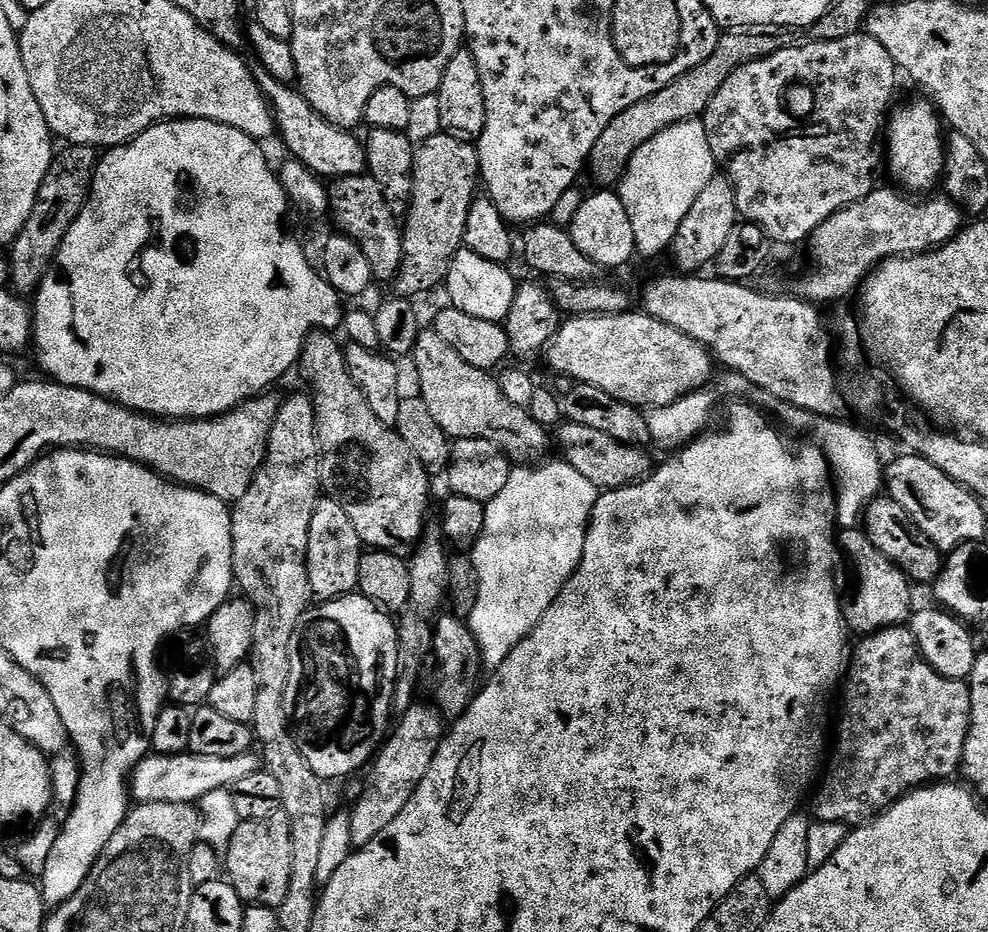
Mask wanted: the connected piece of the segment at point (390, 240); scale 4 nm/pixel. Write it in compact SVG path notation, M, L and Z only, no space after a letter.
M367 174L363 176L341 176L327 185L328 211L330 220L337 224L339 231L354 241L366 254L370 262L373 281L395 281L402 262L402 228L397 217L393 216L378 182Z

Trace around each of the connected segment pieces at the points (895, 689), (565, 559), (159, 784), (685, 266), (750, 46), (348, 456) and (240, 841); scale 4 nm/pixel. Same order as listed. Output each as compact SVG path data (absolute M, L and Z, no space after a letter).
M899 626L893 628L884 628L880 632L872 635L865 635L861 639L860 645L853 647L850 652L850 663L846 668L846 679L843 681L842 688L844 692L844 705L840 708L840 721L834 724L834 744L836 740L836 749L831 749L830 759L826 764L826 771L822 776L822 783L815 789L816 792L816 820L822 822L842 822L849 826L859 826L867 824L869 820L876 819L881 812L884 812L895 800L905 796L908 792L916 788L923 788L926 784L933 782L944 782L961 771L964 763L964 747L966 746L966 734L970 726L970 690L967 683L962 680L951 680L938 670L929 666L924 657L920 655L919 648L916 647L916 639L912 636L912 629L908 626Z
M563 462L543 464L513 467L506 486L502 486L502 494L488 501L484 509L484 529L470 553L472 565L476 567L476 601L466 623L476 639L479 659L484 662L504 660L536 629L584 557L586 534L592 523L598 490L594 482L582 478L574 466Z
M246 751L234 758L206 758L191 754L182 756L149 754L136 765L131 774L131 799L136 804L174 802L195 805L206 794L219 788L231 789L232 785L242 782L242 778L250 778L250 774L261 771L261 761L252 755L251 751Z
M717 174L706 182L706 186L698 194L694 206L682 218L682 226L678 226L678 234L674 234L674 242L670 249L670 257L684 274L696 274L704 267L715 265L722 245L728 241L730 230L738 223L734 188L727 176Z
M764 30L725 31L718 42L718 50L714 50L714 54L710 54L710 58L702 62L702 66L694 66L694 70L682 74L682 78L674 78L670 86L662 86L658 94L650 94L650 98L642 98L642 102L634 102L634 106L629 106L622 110L622 114L618 114L618 118L613 118L610 126L602 130L598 142L594 142L594 150L586 165L587 175L592 175L596 186L604 190L619 185L630 166L630 158L634 158L634 154L638 154L638 150L642 150L642 146L646 146L646 142L654 138L654 134L678 122L703 117L706 106L710 106L714 94L722 90L722 82L726 82L726 78L730 78L734 70L766 58L782 47L782 40L776 36L779 35L769 34Z
M317 330L311 332L304 340L304 345L300 351L298 361L299 371L304 371L304 376L308 379L310 395L312 397L312 405L316 411L316 434L320 438L320 487L323 495L329 500L336 500L342 506L342 510L346 510L346 514L350 514L350 518L354 522L354 530L358 530L361 545L367 546L369 549L378 552L395 552L399 553L400 548L411 549L417 545L421 536L425 532L426 522L424 519L428 516L428 483L430 477L426 469L422 466L422 462L418 462L418 458L414 458L414 454L410 454L410 446L406 446L406 442L402 442L402 438L396 433L395 427L386 422L381 422L374 415L374 410L370 410L366 398L362 398L362 390L358 390L358 386L354 386L354 378L350 378L350 370L346 366L346 358L344 357L344 348L335 340L333 333L328 330Z
M282 814L266 820L246 820L234 830L226 849L226 879L240 895L245 905L261 904L267 908L280 907L290 890L290 822Z

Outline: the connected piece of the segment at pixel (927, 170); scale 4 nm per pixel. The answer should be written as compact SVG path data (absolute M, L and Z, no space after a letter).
M916 100L905 108L897 107L886 124L886 168L900 179L899 187L912 194L931 193L935 189L932 187L941 183L946 159L946 140L940 137L942 117L924 100Z

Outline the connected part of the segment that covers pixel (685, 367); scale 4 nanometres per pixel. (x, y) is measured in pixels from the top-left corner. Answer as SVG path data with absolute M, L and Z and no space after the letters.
M629 310L617 316L565 319L546 349L547 356L553 373L574 378L577 384L598 386L598 390L606 390L606 394L641 410L670 406L670 402L697 392L709 383L714 369L714 357L707 348L694 342L694 338L674 330L674 326L666 326L666 322L658 322L640 310Z

